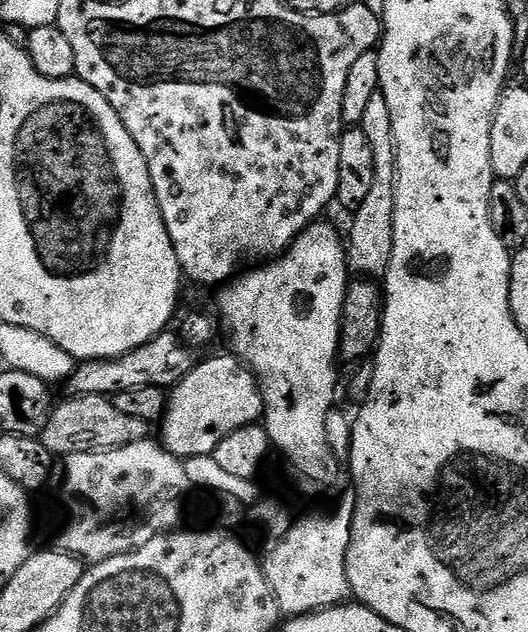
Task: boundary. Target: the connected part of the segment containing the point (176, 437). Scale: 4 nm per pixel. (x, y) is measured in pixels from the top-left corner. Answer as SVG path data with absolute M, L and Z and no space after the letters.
M225 354L195 366L194 371L173 388L169 396L166 414L160 423L160 428L162 427L160 442L167 451L171 451L183 461L191 461L190 459L196 458L197 455L213 456L220 441L224 441L224 437L239 431L242 427L253 427L263 418L262 388L259 387L254 372L233 354Z

